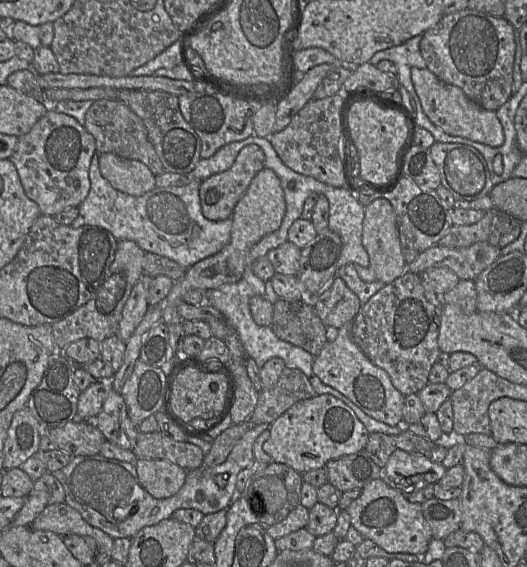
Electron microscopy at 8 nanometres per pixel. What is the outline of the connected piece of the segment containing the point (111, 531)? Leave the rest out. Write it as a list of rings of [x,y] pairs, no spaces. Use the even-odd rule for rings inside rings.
[[[261,423],[248,430],[238,440],[226,460],[212,468],[201,465],[194,470],[186,470],[184,485],[173,496],[156,499],[140,484],[135,464],[109,459],[100,454],[93,456],[73,456],[62,469],[52,472],[61,483],[65,493],[65,503],[77,510],[83,519],[112,538],[132,538],[144,527],[152,526],[172,517],[178,509],[195,509],[204,515],[227,510],[238,496],[236,490],[237,475],[254,461],[253,445],[257,437],[269,428],[270,424]],[[223,475],[225,487],[221,488],[216,477]],[[202,492],[203,500],[196,500],[196,494]]]

